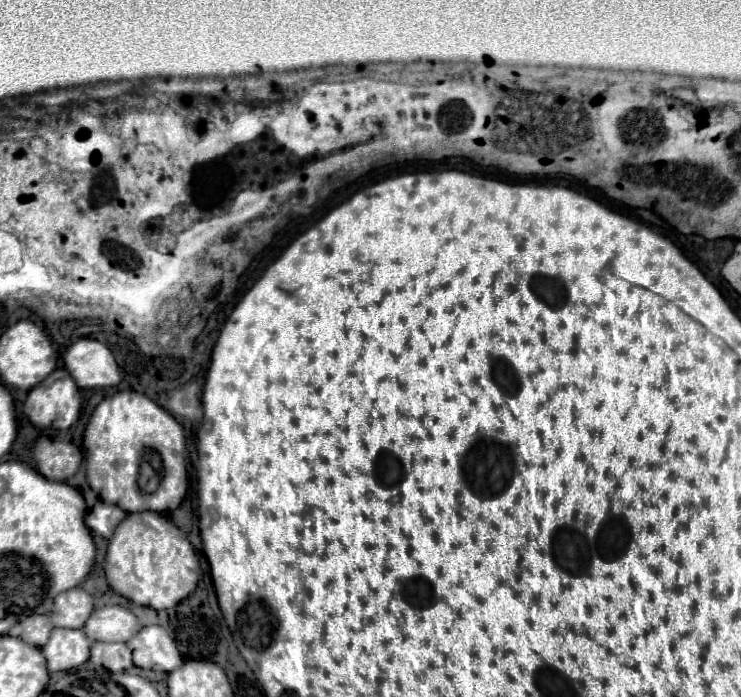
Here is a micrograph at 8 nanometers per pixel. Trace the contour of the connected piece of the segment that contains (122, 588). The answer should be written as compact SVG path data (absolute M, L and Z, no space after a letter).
M132 513L116 527L106 553L106 579L110 587L136 605L170 609L186 599L198 585L198 557L186 535L162 513Z

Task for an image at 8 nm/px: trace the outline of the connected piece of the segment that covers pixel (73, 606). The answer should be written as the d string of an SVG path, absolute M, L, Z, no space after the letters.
M82 587L68 589L60 593L52 607L52 625L54 627L70 627L82 629L92 613L92 595L86 593Z

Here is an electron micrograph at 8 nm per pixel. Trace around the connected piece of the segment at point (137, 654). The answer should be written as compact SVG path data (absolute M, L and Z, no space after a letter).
M160 625L142 627L140 633L128 641L128 647L132 649L134 665L142 669L170 673L184 663L174 639Z

